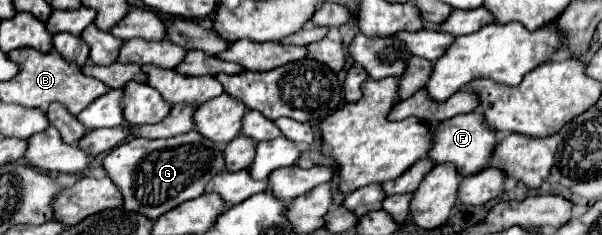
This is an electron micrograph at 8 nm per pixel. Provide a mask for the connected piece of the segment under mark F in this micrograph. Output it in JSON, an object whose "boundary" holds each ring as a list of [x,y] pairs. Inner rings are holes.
{"boundary":[[[475,110],[469,114],[459,114],[455,118],[443,120],[439,124],[429,158],[437,164],[439,162],[453,162],[457,166],[459,174],[465,178],[465,176],[481,172],[483,168],[489,166],[491,148],[495,148],[497,142],[499,142],[499,134],[491,132],[491,128],[487,128],[487,124],[483,124],[483,110]]]}

